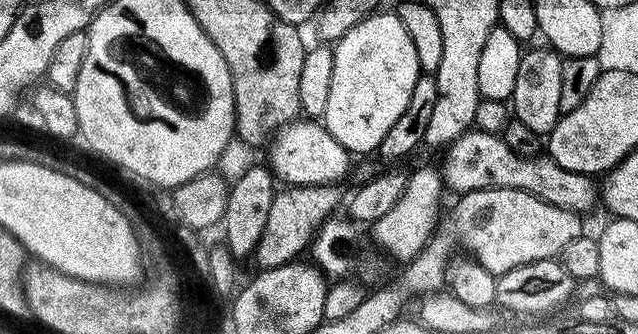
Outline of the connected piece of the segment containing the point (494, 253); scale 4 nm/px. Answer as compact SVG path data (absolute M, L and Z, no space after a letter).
M517 188L474 190L458 195L457 201L455 219L451 222L456 240L481 268L496 276L537 260L555 258L569 240L585 230L584 219L574 210L545 204L545 200Z

